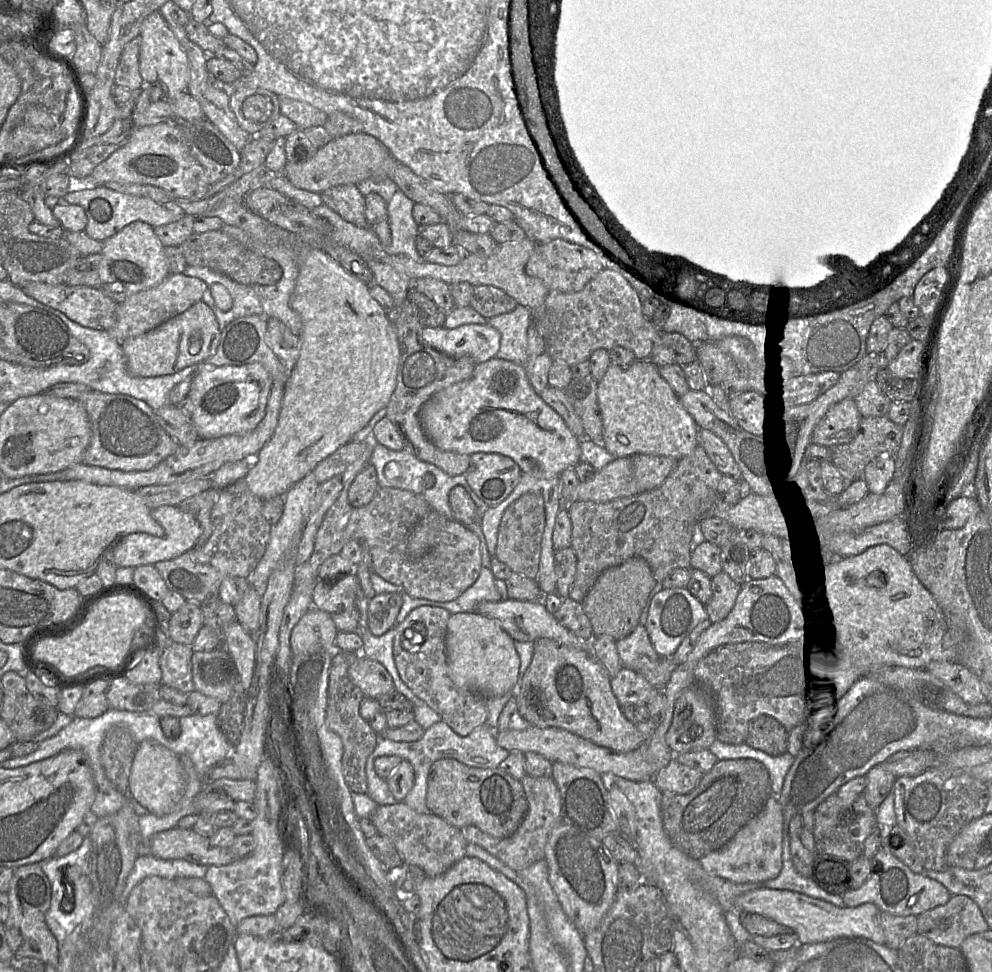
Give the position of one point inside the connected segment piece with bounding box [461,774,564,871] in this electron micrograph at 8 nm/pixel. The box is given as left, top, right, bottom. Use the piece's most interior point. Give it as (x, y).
(526, 846)

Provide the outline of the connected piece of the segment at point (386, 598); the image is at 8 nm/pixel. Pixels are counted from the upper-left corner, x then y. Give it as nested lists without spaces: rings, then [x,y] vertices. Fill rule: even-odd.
[[[396,593],[379,594],[368,602],[368,625],[370,631],[380,636],[394,627],[402,606],[402,598]]]

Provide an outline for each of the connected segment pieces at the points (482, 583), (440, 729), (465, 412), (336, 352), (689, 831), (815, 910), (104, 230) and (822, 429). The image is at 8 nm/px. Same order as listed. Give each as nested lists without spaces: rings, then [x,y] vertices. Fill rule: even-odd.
[[[482,566],[475,583],[457,599],[450,602],[438,602],[428,599],[412,598],[412,605],[406,616],[420,606],[434,606],[448,610],[451,614],[473,612],[477,605],[484,601],[497,602],[502,600],[495,586],[495,577],[489,568]]]
[[[441,720],[426,729],[420,740],[413,742],[395,742],[378,735],[377,745],[366,761],[367,795],[378,805],[391,805],[397,802],[388,788],[387,781],[376,773],[375,760],[382,756],[398,756],[411,763],[415,775],[413,788],[405,797],[404,802],[417,813],[431,813],[426,804],[426,795],[428,777],[433,763],[443,758],[450,758],[471,767],[498,768],[501,762],[508,757],[509,751],[498,745],[496,730],[491,729],[485,723],[469,735],[460,736],[444,720]]]
[[[501,358],[476,364],[470,379],[434,394],[421,408],[419,418],[425,434],[438,448],[467,455],[478,452],[503,454],[510,457],[523,474],[537,479],[559,476],[565,469],[574,468],[580,462],[580,440],[534,390],[524,367]]]
[[[276,225],[267,227],[267,244],[284,245],[298,255],[298,277],[289,305],[300,316],[300,354],[284,386],[282,407],[271,439],[254,455],[245,476],[249,489],[262,500],[285,493],[341,446],[357,437],[374,415],[385,411],[394,392],[399,343],[388,312],[371,296],[370,285],[348,273],[322,249],[305,245],[296,235]]]
[[[751,758],[718,760],[688,794],[662,793],[661,815],[664,830],[671,842],[693,859],[700,859],[723,848],[764,809],[773,794],[768,769]]]
[[[761,888],[738,896],[734,900],[734,908],[737,912],[760,914],[787,926],[797,936],[800,945],[825,942],[840,937],[863,937],[878,944],[885,944],[885,936],[878,921],[878,914],[881,911],[872,903],[839,908],[798,892]]]
[[[97,186],[68,192],[63,200],[69,204],[81,206],[87,217],[85,232],[95,240],[104,242],[120,232],[125,226],[135,221],[143,221],[153,228],[175,222],[182,218],[186,211],[180,208],[169,210],[153,199],[125,194],[106,186]]]
[[[844,399],[833,405],[816,425],[813,443],[827,448],[850,443],[858,432],[861,419],[854,399]]]

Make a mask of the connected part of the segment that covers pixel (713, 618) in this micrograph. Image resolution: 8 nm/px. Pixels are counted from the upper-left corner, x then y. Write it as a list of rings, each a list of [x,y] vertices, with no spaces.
[[[724,570],[711,578],[712,598],[705,605],[711,623],[725,619],[739,595],[742,585],[736,583]]]

